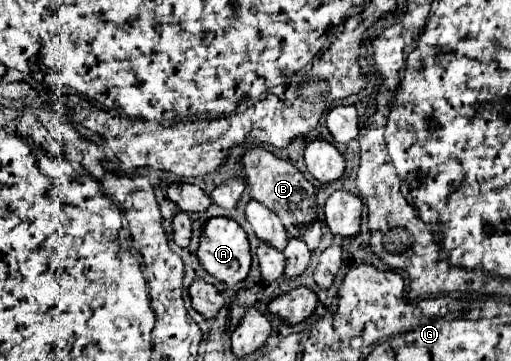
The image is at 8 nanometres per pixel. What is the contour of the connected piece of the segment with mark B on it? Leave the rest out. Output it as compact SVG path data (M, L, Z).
M252 147L248 149L242 159L242 169L246 173L246 185L250 187L252 199L260 201L262 205L266 205L268 209L272 209L282 225L286 227L288 235L300 237L308 243L310 249L316 249L322 237L322 229L320 229L320 211L318 211L318 203L316 203L316 187L288 161L276 157L274 153L262 149L262 147Z

